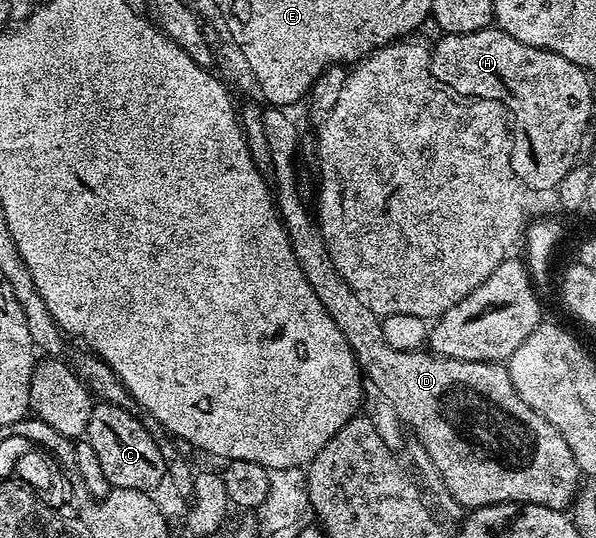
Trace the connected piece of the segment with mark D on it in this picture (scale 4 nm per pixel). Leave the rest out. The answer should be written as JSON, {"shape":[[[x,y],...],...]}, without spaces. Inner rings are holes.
{"shape":[[[273,106],[267,107],[263,111],[263,126],[264,134],[267,135],[268,148],[272,154],[272,166],[274,174],[272,177],[272,195],[275,204],[278,205],[278,214],[282,221],[282,225],[286,227],[286,233],[290,239],[292,246],[292,254],[296,254],[296,262],[300,266],[300,270],[304,274],[304,278],[308,278],[308,286],[316,294],[316,298],[320,298],[320,306],[324,306],[324,310],[328,310],[328,314],[332,318],[332,322],[336,322],[336,326],[340,330],[340,334],[344,334],[344,338],[348,342],[348,346],[354,352],[355,358],[358,359],[358,366],[362,369],[363,377],[367,381],[374,383],[374,388],[390,403],[390,408],[418,435],[418,440],[422,443],[422,448],[426,451],[426,456],[430,459],[432,467],[438,471],[438,476],[442,479],[442,484],[446,487],[446,492],[458,504],[463,504],[466,510],[476,508],[486,508],[489,504],[538,504],[544,508],[555,508],[557,510],[566,510],[573,505],[574,497],[578,495],[580,487],[580,469],[576,458],[572,454],[572,450],[568,450],[568,442],[564,442],[564,434],[560,434],[560,430],[556,430],[556,426],[552,426],[552,422],[548,422],[540,414],[536,414],[536,410],[532,410],[532,406],[528,406],[528,402],[524,402],[520,398],[520,394],[516,394],[516,386],[512,386],[512,378],[510,377],[509,367],[503,366],[501,363],[489,364],[488,362],[464,362],[463,360],[449,360],[445,356],[435,356],[426,350],[417,352],[401,352],[392,346],[388,346],[388,342],[384,338],[384,330],[382,329],[382,320],[372,310],[368,310],[368,306],[364,306],[364,302],[360,302],[360,298],[356,294],[356,290],[352,290],[352,286],[348,286],[348,282],[344,282],[344,278],[340,274],[340,270],[336,270],[336,266],[330,261],[328,254],[328,246],[322,237],[322,229],[318,227],[315,217],[312,215],[312,204],[306,201],[306,196],[302,193],[302,188],[298,185],[298,128],[292,121],[286,117],[287,113],[283,109]]]}

